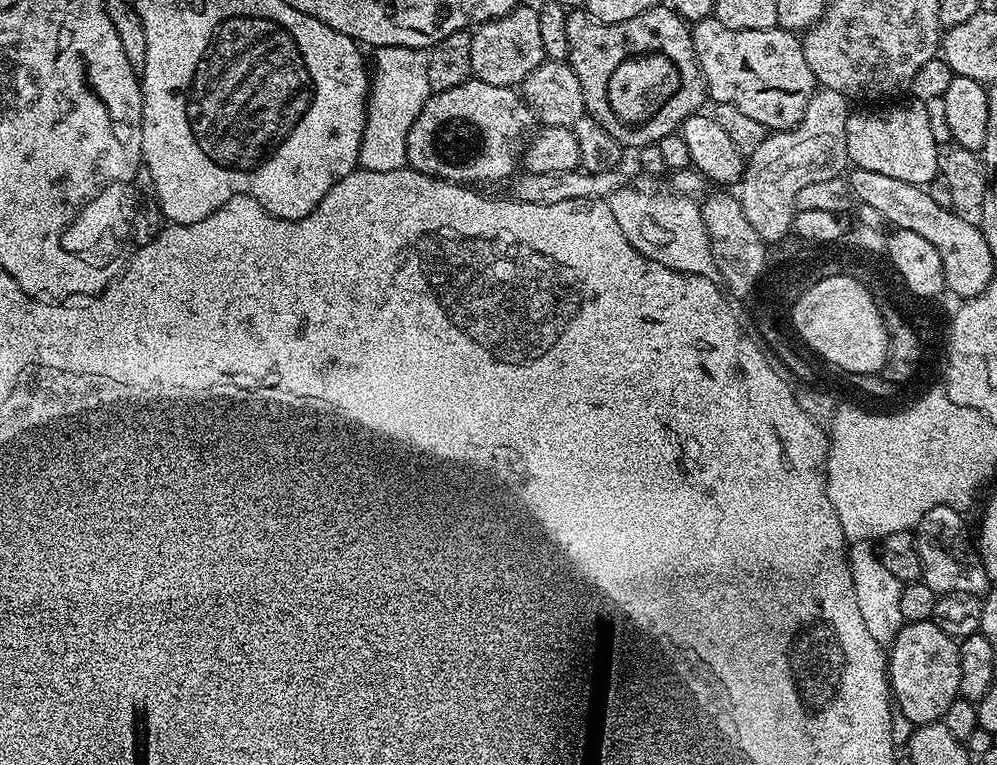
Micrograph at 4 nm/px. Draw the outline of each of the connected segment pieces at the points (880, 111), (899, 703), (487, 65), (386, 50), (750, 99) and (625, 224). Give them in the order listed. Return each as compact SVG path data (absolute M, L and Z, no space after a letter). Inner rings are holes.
M915 98L909 99L909 104L892 104L889 108L872 108L869 112L849 111L848 121L846 122L846 150L848 151L848 159L853 165L862 170L874 170L874 174L886 174L889 178L899 178L901 182L910 182L921 186L928 186L933 183L932 179L937 179L938 173L942 168L942 148L941 145L934 142L934 133L930 131L930 118L926 114L926 106L924 101Z
M930 619L905 624L887 649L888 686L895 707L909 720L909 725L935 724L943 721L950 702L960 696L960 646Z
M518 6L505 16L499 16L497 20L487 20L472 32L470 42L472 76L482 82L490 82L490 86L516 88L534 70L538 70L545 59L538 11L535 7Z
M382 46L370 60L370 87L366 105L366 126L362 134L359 167L366 170L398 170L408 164L408 135L414 118L433 95L426 75L428 53L422 48Z
M714 18L695 21L691 29L704 84L708 87L709 97L716 104L738 106L738 110L762 122L762 126L772 132L785 132L799 124L802 114L806 114L810 98L818 91L818 85L810 70L810 62L806 62L802 40L797 33L788 32L779 26L766 30L730 30L730 26L722 26L722 22Z
M621 186L614 189L606 199L610 206L610 214L614 214L614 222L618 222L618 226L622 226L622 234L626 234L626 238L630 242L630 246L634 246L634 250L638 250L646 259L658 262L667 268L673 268L676 272L688 272L692 276L705 275L704 267L709 267L710 264L710 249L708 231L700 214L700 204L690 196L667 195Z

